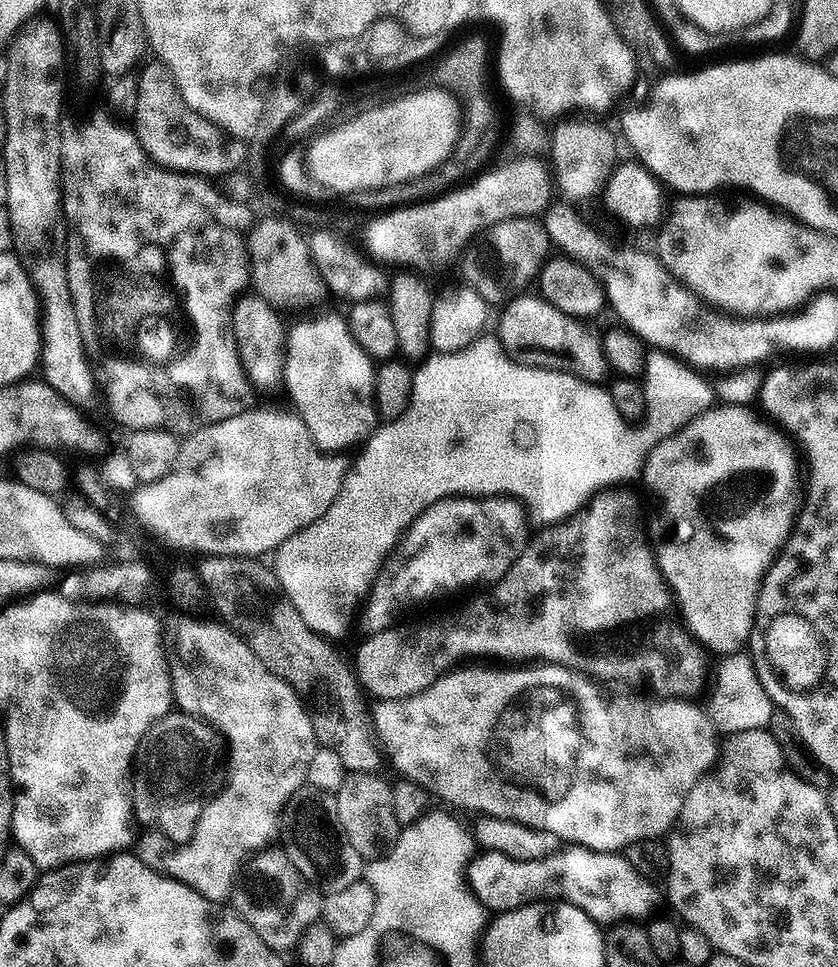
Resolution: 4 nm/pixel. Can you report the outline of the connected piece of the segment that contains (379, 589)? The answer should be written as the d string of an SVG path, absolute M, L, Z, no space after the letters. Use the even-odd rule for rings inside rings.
M449 498L429 506L407 528L400 543L396 545L395 552L388 557L381 569L368 598L363 631L371 634L393 627L399 621L396 619L403 612L410 611L415 604L448 596L459 588L472 588L475 584L497 584L506 574L506 570L510 570L525 543L524 520L526 521L525 511L512 498Z

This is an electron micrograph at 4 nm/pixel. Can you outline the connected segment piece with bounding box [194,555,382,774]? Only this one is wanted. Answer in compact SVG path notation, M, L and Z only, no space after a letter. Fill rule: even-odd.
M206 556L199 557L200 565L195 565L194 571L200 577L201 586L206 593L207 603L216 607L215 615L228 627L234 629L262 658L262 662L278 678L282 678L303 699L307 709L312 714L312 725L316 735L316 743L321 748L329 748L339 755L342 766L348 774L363 772L365 769L379 773L380 760L382 764L382 749L373 731L374 720L370 712L370 704L356 679L355 671L335 652L333 645L325 637L320 636L306 622L302 622L302 614L294 610L290 598L282 590L275 571L264 565L265 561L250 556Z

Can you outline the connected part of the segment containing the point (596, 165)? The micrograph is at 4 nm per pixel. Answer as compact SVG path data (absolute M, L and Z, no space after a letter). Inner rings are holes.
M564 118L559 121L560 124L556 129L552 128L550 132L550 153L552 152L551 167L554 169L554 180L560 188L565 192L567 199L572 202L576 200L584 200L587 196L592 196L603 189L604 184L608 181L608 173L614 167L616 156L616 140L618 144L618 136L615 131L611 132L604 124L599 124L596 120L568 120L572 118Z

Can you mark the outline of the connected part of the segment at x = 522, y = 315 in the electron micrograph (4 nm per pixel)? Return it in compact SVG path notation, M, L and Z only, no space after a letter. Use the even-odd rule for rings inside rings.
M521 294L514 300L509 300L503 305L500 321L496 324L494 335L504 347L504 353L517 364L525 364L531 368L546 368L553 372L569 372L580 380L591 384L600 384L604 375L609 375L607 358L603 354L603 344L599 335L587 328L588 324L583 319L576 319L575 316L568 316L566 313L550 305L539 295Z

